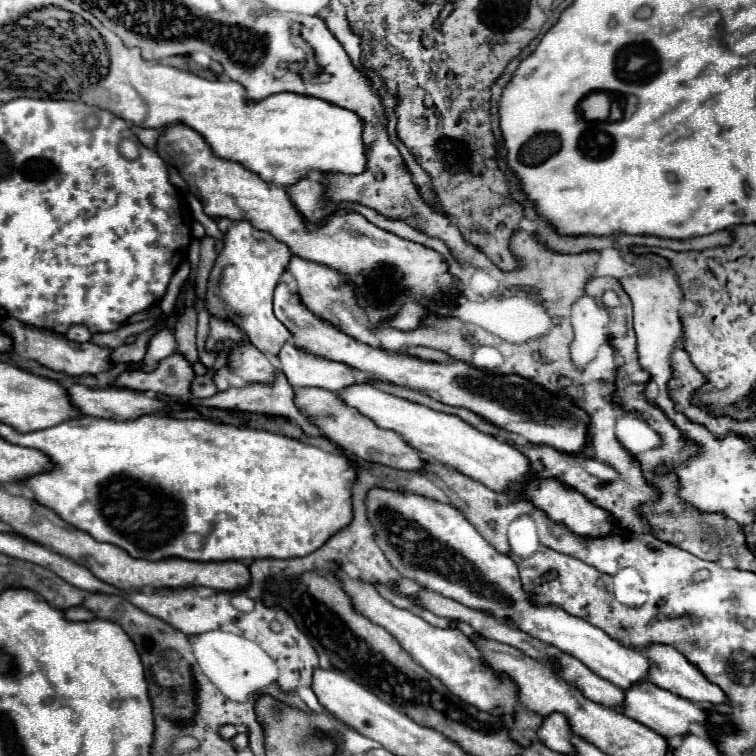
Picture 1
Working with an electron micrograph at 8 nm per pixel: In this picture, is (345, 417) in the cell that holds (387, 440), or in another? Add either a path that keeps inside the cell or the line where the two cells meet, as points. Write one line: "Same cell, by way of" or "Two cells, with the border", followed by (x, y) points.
Same cell, by way of (363, 437)

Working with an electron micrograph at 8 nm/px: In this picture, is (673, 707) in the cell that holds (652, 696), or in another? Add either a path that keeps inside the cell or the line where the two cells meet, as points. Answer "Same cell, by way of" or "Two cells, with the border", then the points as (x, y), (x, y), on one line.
Same cell, by way of (663, 700)

